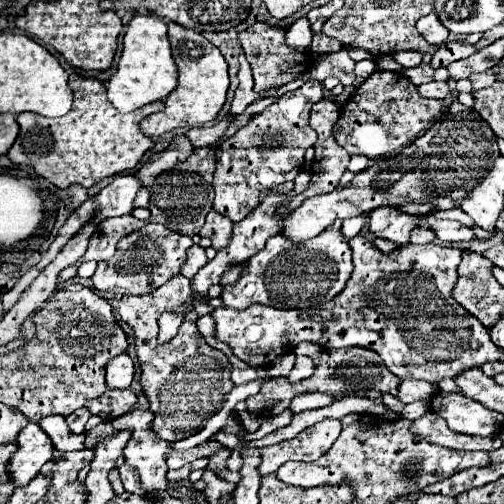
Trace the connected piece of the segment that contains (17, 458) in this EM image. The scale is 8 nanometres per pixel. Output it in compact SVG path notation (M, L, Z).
M33 422L19 432L15 444L17 452L7 464L7 474L11 478L11 484L19 488L27 486L27 482L37 476L39 468L53 458L53 444L51 438Z

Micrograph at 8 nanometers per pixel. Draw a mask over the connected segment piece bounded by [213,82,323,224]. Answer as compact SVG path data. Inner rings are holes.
M305 82L295 92L283 94L265 108L265 112L251 118L233 138L225 140L217 150L217 170L213 178L215 200L213 210L227 216L233 224L241 222L257 204L259 194L293 180L299 174L305 158L305 150L317 142L315 130L307 124L311 106L323 98L323 86L319 82Z

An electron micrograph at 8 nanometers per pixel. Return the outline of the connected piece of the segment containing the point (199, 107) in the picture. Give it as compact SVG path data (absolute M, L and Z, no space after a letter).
M169 22L169 40L171 40L173 58L179 68L179 86L165 100L165 110L141 120L141 130L149 138L157 138L177 128L195 128L213 122L219 110L223 108L229 90L227 62L219 52L219 48L215 48L207 38L203 38L201 32Z

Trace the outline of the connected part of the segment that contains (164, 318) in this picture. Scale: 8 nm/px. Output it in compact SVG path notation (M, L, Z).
M171 312L161 314L161 318L159 318L159 328L161 328L159 342L169 342L175 336L175 332L179 330L181 322L183 322L183 314L171 314Z

